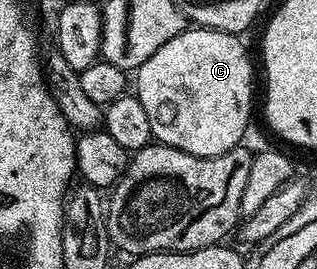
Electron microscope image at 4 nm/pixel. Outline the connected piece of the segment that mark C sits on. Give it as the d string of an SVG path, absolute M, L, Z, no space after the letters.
M192 26L173 37L173 41L165 41L165 45L134 72L134 94L139 96L141 105L145 105L152 136L163 146L208 159L244 142L243 134L251 119L251 59L239 39L242 38L238 34L229 31Z

